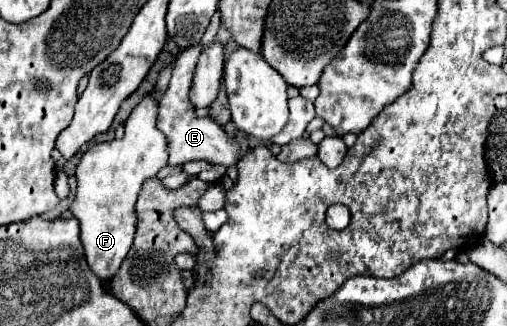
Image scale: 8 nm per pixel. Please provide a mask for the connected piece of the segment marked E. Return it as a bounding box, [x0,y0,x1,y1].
[157,45,239,167]

